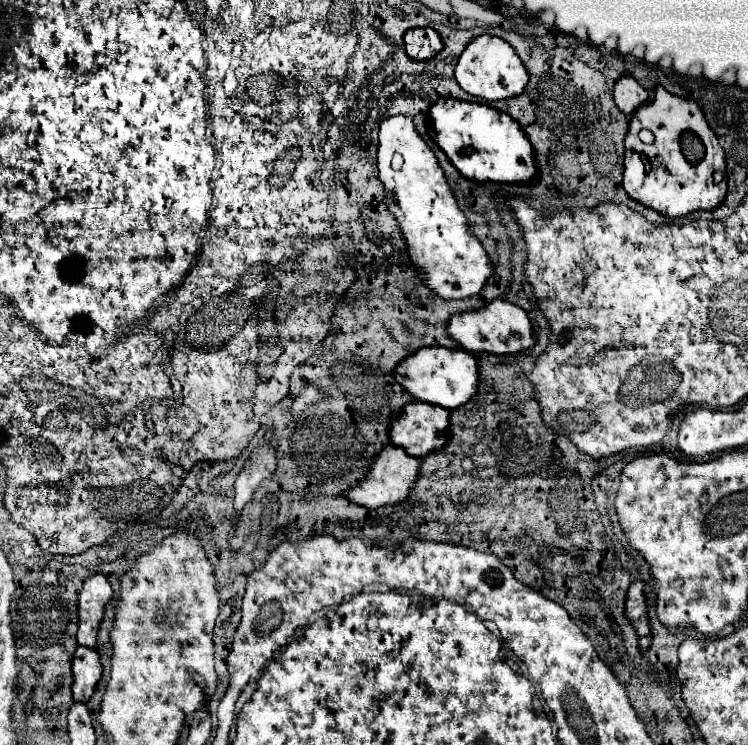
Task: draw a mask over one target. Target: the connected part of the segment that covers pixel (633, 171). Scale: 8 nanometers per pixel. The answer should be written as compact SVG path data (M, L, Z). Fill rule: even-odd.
M662 86L656 88L656 94L652 100L636 108L636 112L630 118L628 134L624 140L624 180L622 186L628 192L628 196L664 216L676 218L686 216L694 210L714 210L726 196L726 160L724 150L712 134L700 106L694 100L674 96ZM640 130L650 130L654 134L652 144L644 144L638 138ZM684 132L692 132L700 138L704 144L704 150L700 156L692 156L688 160L682 152L680 138ZM642 154L650 162L650 172L644 168Z

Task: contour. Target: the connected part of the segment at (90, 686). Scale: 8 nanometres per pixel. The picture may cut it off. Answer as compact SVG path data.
M78 646L72 658L72 698L88 702L94 694L94 688L102 676L100 656L94 648Z

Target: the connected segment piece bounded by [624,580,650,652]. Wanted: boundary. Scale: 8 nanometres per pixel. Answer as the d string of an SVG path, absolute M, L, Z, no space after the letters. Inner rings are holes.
M632 582L626 594L626 618L634 626L638 634L638 648L644 652L650 646L650 624L646 614L646 602L644 602L644 582Z

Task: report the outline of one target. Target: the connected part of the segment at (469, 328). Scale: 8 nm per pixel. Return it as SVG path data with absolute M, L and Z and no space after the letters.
M492 300L484 304L480 310L470 310L462 314L454 314L448 320L448 336L456 340L468 352L490 352L490 354L516 354L534 346L534 328L528 314L506 300Z

